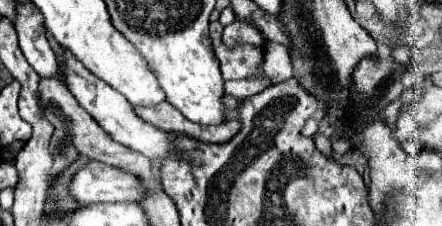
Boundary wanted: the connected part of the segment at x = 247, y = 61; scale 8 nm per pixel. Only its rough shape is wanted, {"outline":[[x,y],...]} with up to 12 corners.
{"outline":[[211,23],[211,41],[225,81],[261,71],[263,49],[227,47],[223,25]]}

